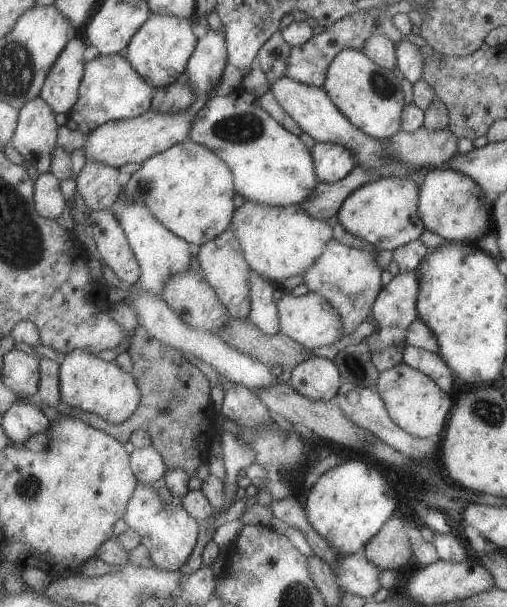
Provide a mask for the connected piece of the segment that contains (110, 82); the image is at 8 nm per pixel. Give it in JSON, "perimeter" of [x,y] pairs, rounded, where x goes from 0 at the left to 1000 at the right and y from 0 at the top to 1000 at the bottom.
{"perimeter":[[[247,87],[221,91],[176,91],[164,138],[156,147],[154,170],[142,178],[134,194],[156,204],[166,221],[181,221],[205,204],[290,188],[300,183],[304,142],[296,132],[276,125]]]}

